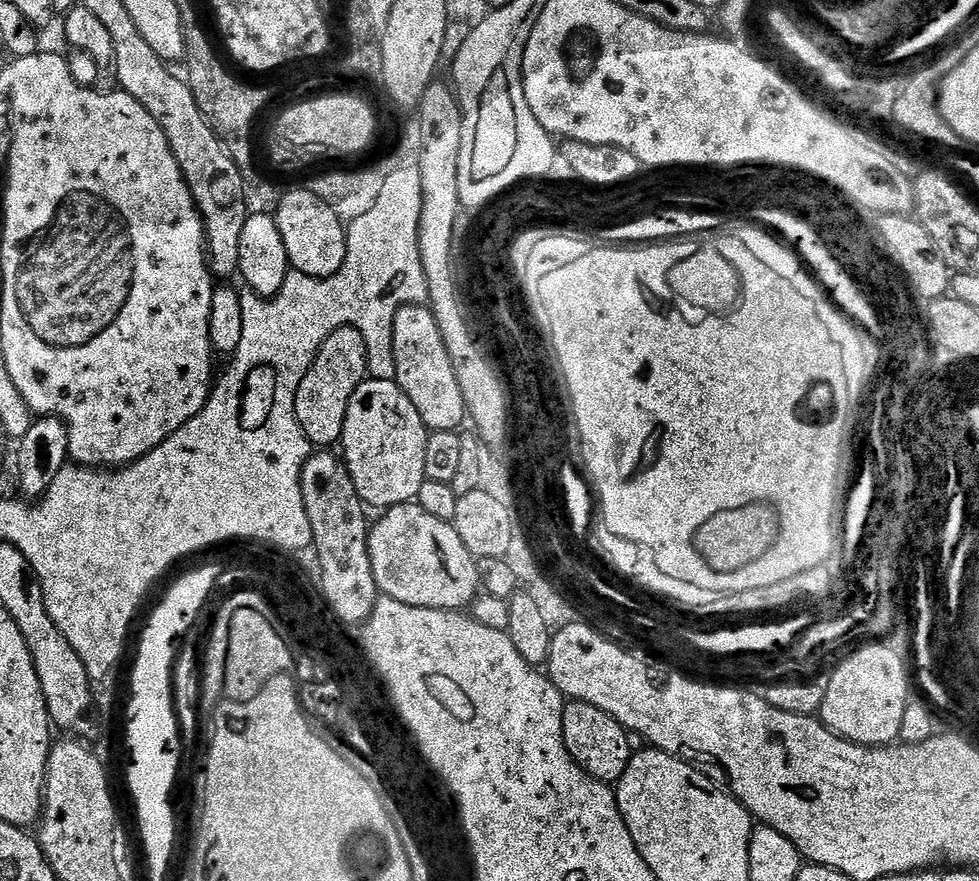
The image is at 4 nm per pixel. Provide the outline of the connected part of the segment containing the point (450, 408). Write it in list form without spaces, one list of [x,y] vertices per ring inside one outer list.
[[[408,304],[398,310],[394,318],[394,366],[395,382],[414,402],[414,410],[422,414],[422,422],[429,433],[454,432],[463,429],[468,407],[462,398],[462,386],[458,386],[458,374],[446,354],[446,342],[442,342],[442,330],[434,318],[431,307]]]

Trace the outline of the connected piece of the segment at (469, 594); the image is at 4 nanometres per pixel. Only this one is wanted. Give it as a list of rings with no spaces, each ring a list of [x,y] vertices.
[[[415,502],[389,508],[381,516],[384,517],[377,524],[375,521],[371,525],[368,534],[368,549],[377,589],[387,599],[397,600],[415,608],[438,608],[444,611],[461,611],[475,603],[482,586],[477,557],[467,550],[454,524],[426,514],[426,510],[422,510]]]

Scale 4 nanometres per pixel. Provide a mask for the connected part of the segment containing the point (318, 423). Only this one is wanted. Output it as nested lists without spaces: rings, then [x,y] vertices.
[[[357,328],[334,330],[334,334],[330,334],[330,338],[326,338],[322,350],[318,350],[306,378],[302,378],[302,386],[298,386],[296,391],[298,426],[302,426],[306,438],[317,449],[328,450],[333,447],[331,444],[339,445],[341,443],[344,434],[344,423],[346,422],[346,406],[350,406],[350,398],[354,394],[354,390],[358,390],[358,386],[367,376],[368,347],[362,338],[362,334]]]

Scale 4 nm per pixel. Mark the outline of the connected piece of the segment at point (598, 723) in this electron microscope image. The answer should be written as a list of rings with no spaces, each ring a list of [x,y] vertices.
[[[568,700],[562,714],[562,734],[566,750],[582,771],[588,772],[596,780],[609,786],[615,785],[622,778],[626,766],[632,760],[634,747],[628,739],[630,733],[614,717],[606,714],[598,706],[590,706],[581,700]]]

